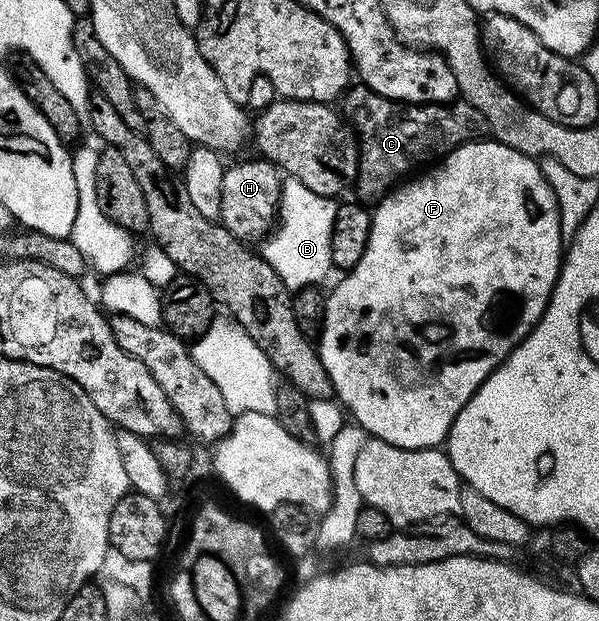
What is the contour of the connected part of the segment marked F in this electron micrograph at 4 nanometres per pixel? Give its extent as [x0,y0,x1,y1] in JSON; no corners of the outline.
[319,141,563,451]

